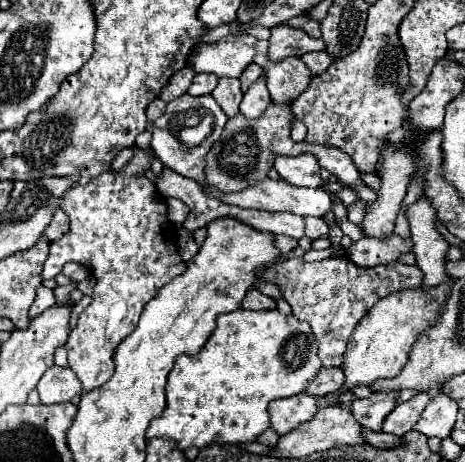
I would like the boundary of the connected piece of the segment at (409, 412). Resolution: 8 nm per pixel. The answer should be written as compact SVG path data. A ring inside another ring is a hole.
M416 394L412 400L408 400L404 404L398 404L386 416L386 420L382 424L382 432L394 434L394 436L404 436L420 420L420 416L422 416L428 402L430 402L428 394Z

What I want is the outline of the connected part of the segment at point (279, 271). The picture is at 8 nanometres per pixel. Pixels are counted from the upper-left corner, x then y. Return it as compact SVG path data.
M334 256L320 262L306 262L304 258L288 258L266 268L262 278L280 286L284 300L292 306L292 314L298 320L306 320L318 342L318 356L322 366L340 366L344 346L356 328L356 322L368 312L372 302L378 302L386 294L406 288L418 288L423 273L418 266L406 266L402 262L382 264L374 268L354 266L346 256Z

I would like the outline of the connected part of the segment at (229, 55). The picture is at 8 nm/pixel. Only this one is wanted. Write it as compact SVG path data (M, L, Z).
M242 34L242 36L226 36L214 44L198 44L188 64L196 72L210 72L218 78L238 78L248 64L252 64L256 54L258 38Z

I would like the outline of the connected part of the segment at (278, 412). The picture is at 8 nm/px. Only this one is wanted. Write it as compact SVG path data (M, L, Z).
M302 392L298 396L290 396L284 400L274 400L268 404L272 430L276 434L286 434L302 422L312 420L314 412L318 412L316 398Z

